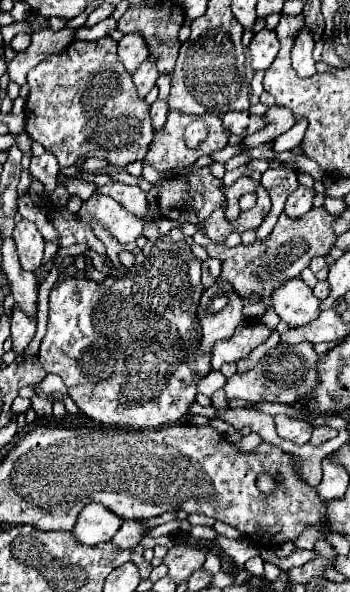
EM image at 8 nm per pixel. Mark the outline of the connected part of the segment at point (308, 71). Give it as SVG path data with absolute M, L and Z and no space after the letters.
M302 29L300 37L296 37L294 49L292 49L292 67L296 69L298 77L312 77L316 73L316 65L312 59L314 41L308 37L308 29Z

